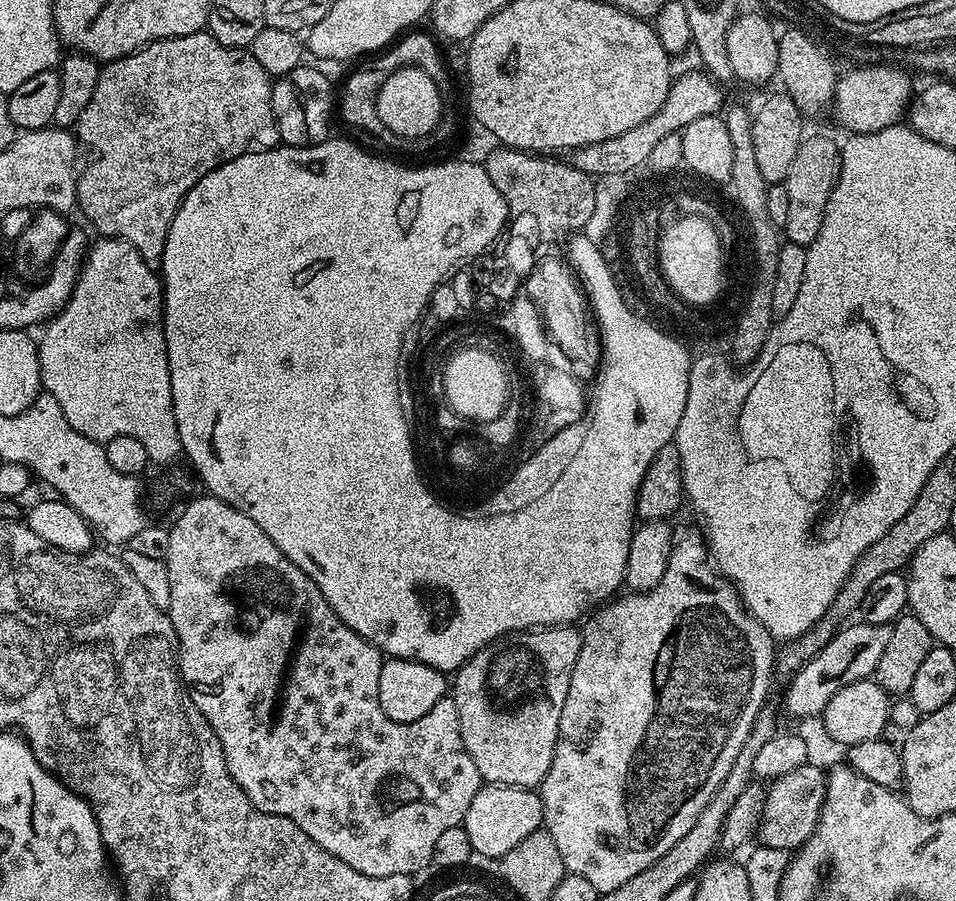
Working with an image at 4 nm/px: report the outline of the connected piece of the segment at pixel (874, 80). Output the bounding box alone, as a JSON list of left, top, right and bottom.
[832,66,914,134]

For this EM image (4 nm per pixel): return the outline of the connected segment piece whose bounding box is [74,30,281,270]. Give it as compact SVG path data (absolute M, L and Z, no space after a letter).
M207 30L185 36L172 36L168 40L156 40L144 48L139 48L137 52L131 52L128 56L107 61L101 67L98 86L94 86L94 98L90 98L86 110L82 110L79 124L74 128L79 143L89 144L96 151L96 161L85 172L83 169L79 173L76 182L76 203L79 211L84 211L85 218L100 231L101 237L116 236L119 240L130 242L130 246L134 246L134 250L142 254L142 258L152 269L159 269L170 222L174 222L174 214L190 189L202 178L206 178L210 170L247 152L262 152L265 148L274 148L281 143L280 131L272 113L273 83L273 77L268 76L266 70L258 66L258 62L254 62L251 51L222 46L222 42L218 42L218 38L214 38Z

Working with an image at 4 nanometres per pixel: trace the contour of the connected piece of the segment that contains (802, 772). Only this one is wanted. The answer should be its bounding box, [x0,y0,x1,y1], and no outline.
[756,762,827,853]

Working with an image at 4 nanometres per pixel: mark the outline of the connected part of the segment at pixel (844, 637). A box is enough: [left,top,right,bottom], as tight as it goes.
[784,623,890,720]

